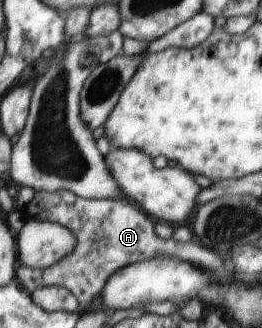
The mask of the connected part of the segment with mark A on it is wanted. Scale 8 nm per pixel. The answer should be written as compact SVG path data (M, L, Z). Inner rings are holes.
M66 190L55 192L36 191L32 200L18 209L23 220L55 221L66 228L75 239L75 246L60 261L54 262L44 269L30 269L19 266L16 283L28 294L43 287L58 286L66 288L77 298L82 310L90 310L92 302L99 298L110 278L118 271L139 261L155 257L175 257L190 262L200 269L218 274L222 280L228 280L228 272L222 266L218 254L200 244L174 242L172 238L162 239L154 234L154 226L150 218L146 218L140 210L130 206L126 199L84 199Z

